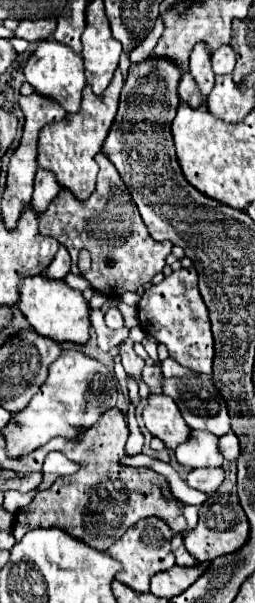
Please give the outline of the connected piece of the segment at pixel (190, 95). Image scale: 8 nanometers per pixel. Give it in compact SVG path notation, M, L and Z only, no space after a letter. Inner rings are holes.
M184 74L184 78L182 78L182 82L180 82L180 96L182 96L182 102L186 102L186 104L190 104L192 108L202 108L202 94L200 94L200 90L198 90L198 86L194 84L196 80L192 78L192 74Z

